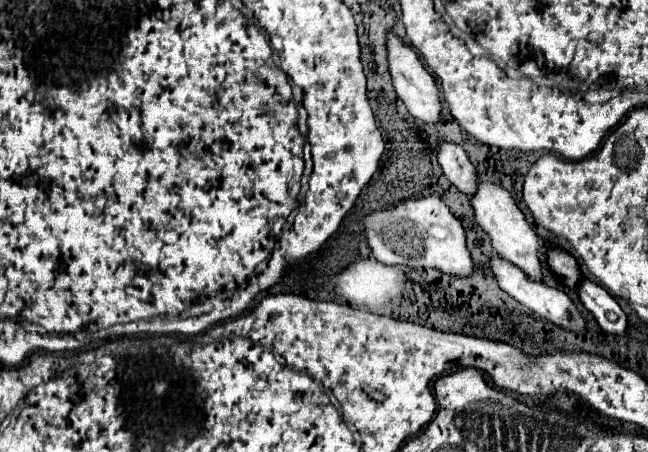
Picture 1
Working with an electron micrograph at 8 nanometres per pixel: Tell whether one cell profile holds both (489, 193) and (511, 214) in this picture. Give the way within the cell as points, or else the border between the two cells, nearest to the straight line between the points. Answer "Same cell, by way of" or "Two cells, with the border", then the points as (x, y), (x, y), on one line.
Same cell, by way of (496, 209)

